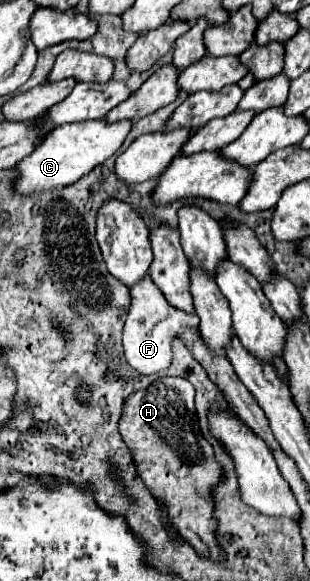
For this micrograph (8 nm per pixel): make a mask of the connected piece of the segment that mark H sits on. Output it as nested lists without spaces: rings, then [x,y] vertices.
[[[154,376],[150,386],[130,394],[122,408],[120,434],[134,454],[138,474],[152,492],[152,496],[168,508],[170,522],[206,558],[222,558],[218,542],[214,542],[214,530],[218,520],[214,518],[212,488],[222,478],[222,466],[214,458],[214,448],[202,436],[198,426],[198,414],[194,408],[194,386],[176,376]]]

